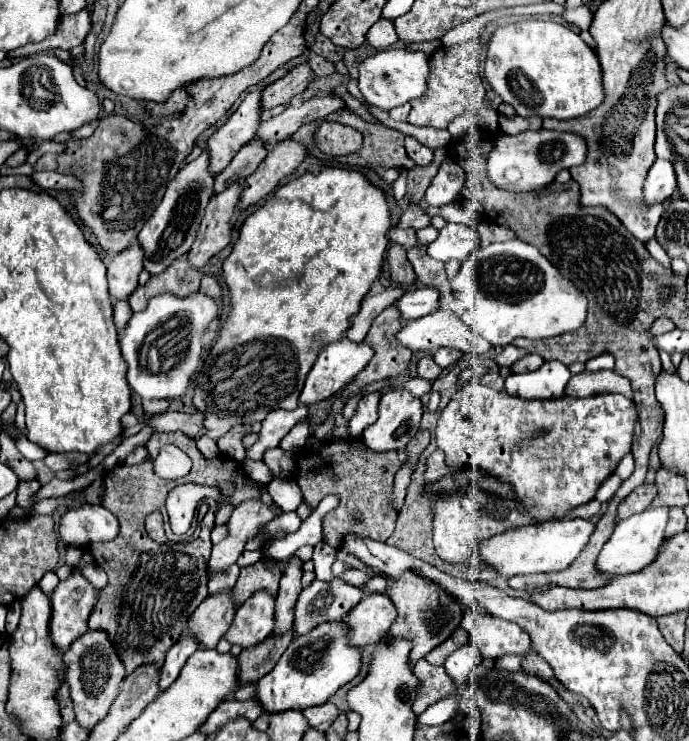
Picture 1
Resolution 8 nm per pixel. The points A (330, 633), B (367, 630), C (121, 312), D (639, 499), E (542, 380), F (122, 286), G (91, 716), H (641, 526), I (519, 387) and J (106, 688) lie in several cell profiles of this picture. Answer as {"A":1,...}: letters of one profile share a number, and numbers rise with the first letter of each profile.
{"A":1,"B":2,"C":3,"D":4,"E":5,"F":6,"G":7,"H":8,"I":5,"J":7}

